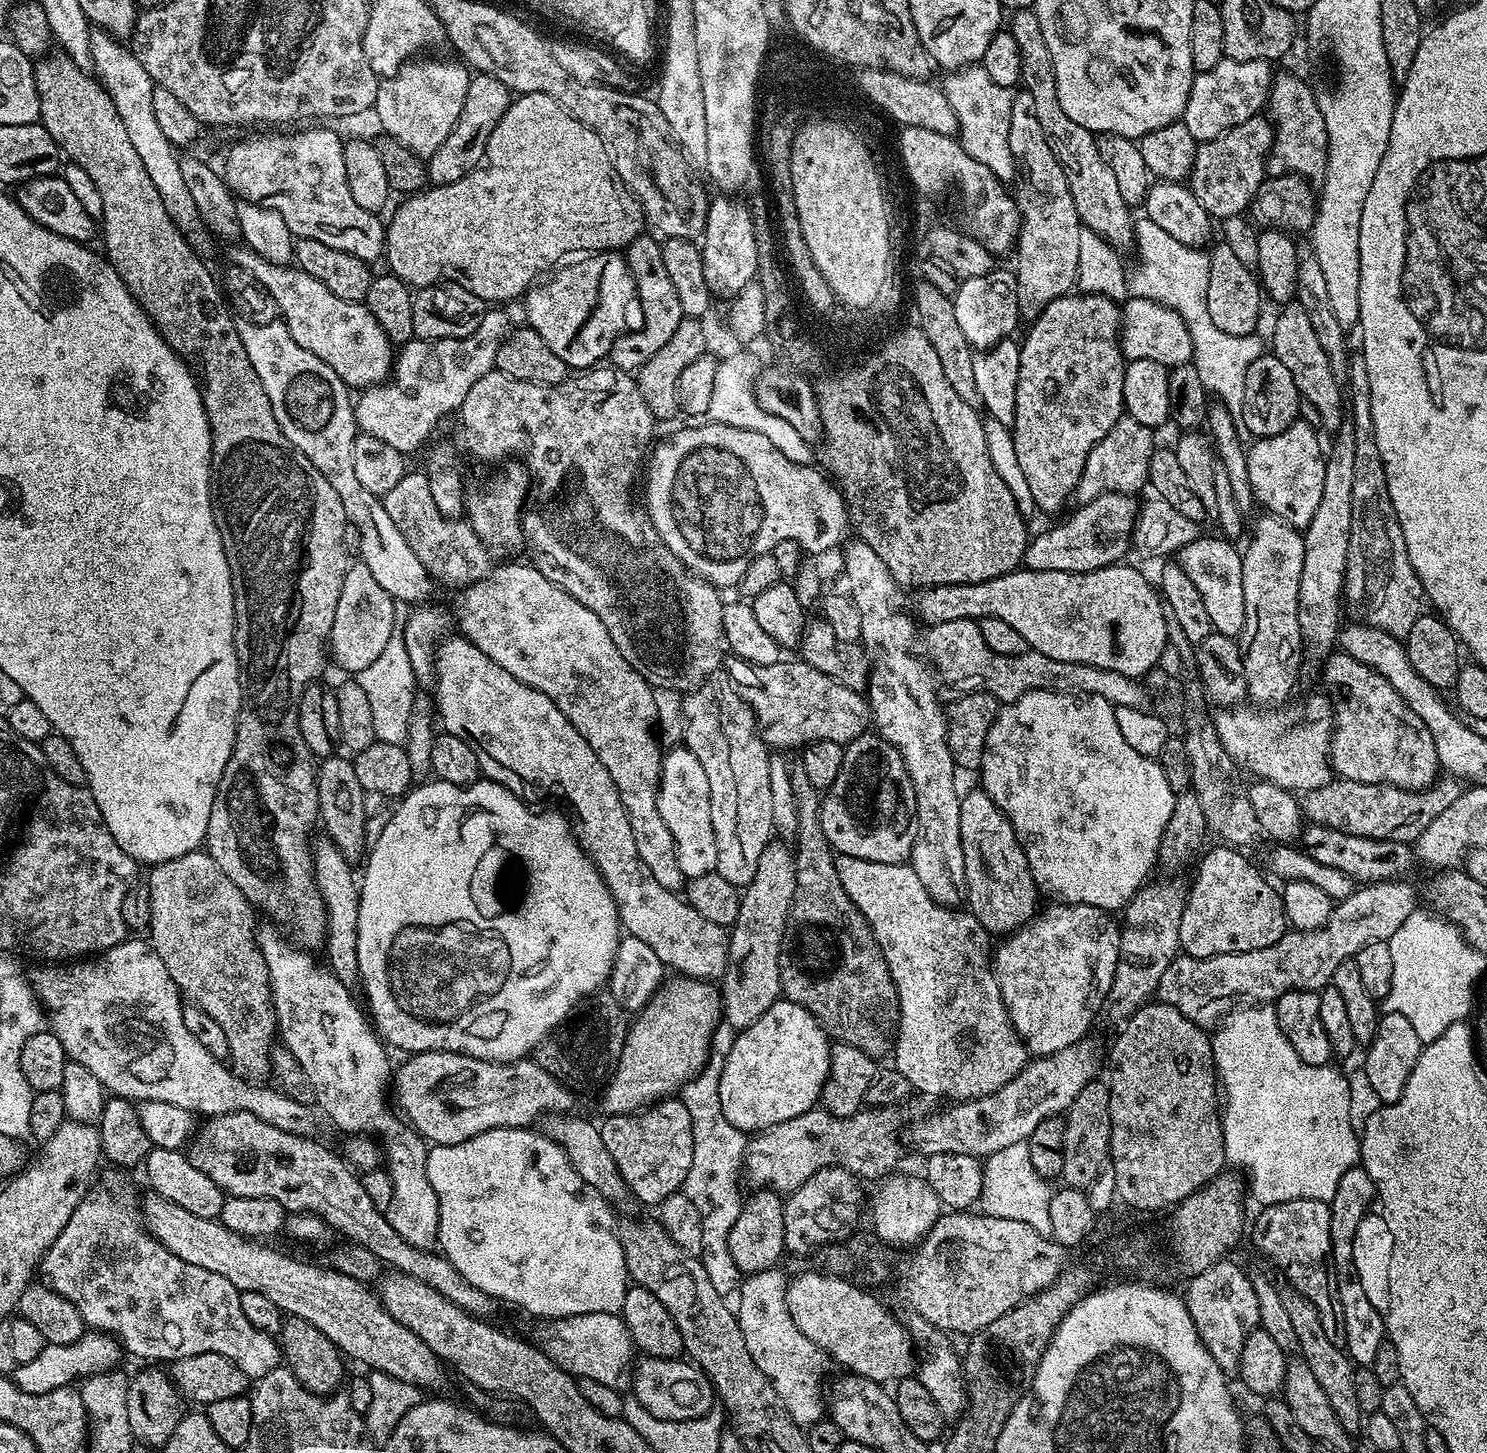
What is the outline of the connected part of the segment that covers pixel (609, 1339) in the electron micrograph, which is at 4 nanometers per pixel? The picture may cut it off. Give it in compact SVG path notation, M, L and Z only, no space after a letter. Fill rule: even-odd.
M595 1312L577 1316L544 1318L530 1335L531 1343L545 1352L556 1365L577 1378L594 1378L606 1386L620 1388L627 1381L634 1364L632 1335L624 1324L623 1315L615 1312Z

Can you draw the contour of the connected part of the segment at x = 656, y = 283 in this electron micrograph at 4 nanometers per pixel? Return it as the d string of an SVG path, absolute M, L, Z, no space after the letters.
M642 234L630 242L623 258L628 264L633 282L636 283L635 299L640 300L640 312L644 315L644 321L640 324L637 332L625 331L620 335L612 346L610 353L611 367L620 368L623 372L632 374L639 370L666 342L670 342L674 330L678 330L678 322L685 320L682 302L678 302L678 293L674 285L670 283L670 274L662 262L661 241L655 235Z

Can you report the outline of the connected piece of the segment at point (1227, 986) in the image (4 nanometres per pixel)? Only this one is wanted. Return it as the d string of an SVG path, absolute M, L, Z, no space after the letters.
M1404 878L1383 880L1377 884L1357 887L1345 900L1339 901L1333 907L1330 918L1318 930L1309 932L1289 930L1282 938L1278 938L1278 942L1274 942L1274 946L1262 946L1262 950L1231 952L1210 958L1177 955L1176 959L1170 962L1170 966L1166 966L1166 974L1162 974L1156 987L1159 1003L1174 1006L1182 1014L1186 1014L1190 1022L1205 1030L1212 1030L1229 1012L1241 1006L1272 1004L1287 992L1294 990L1315 992L1329 987L1332 975L1342 962L1355 957L1358 950L1362 950L1362 946L1370 946L1370 942L1388 941L1394 930L1398 930L1398 926L1402 926L1402 922L1406 922L1406 918L1410 918L1410 914L1417 911L1416 892L1406 880Z

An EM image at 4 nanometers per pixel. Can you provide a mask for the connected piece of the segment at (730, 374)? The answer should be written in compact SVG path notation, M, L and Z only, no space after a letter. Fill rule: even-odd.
M736 348L724 360L719 361L714 374L713 397L710 398L710 407L706 418L711 423L736 426L738 429L754 430L768 438L774 448L779 450L788 461L795 464L809 464L813 461L811 445L798 434L798 430L790 422L783 421L778 415L763 410L755 395L750 392L748 384L755 383L764 369L764 362L752 351L752 348Z

